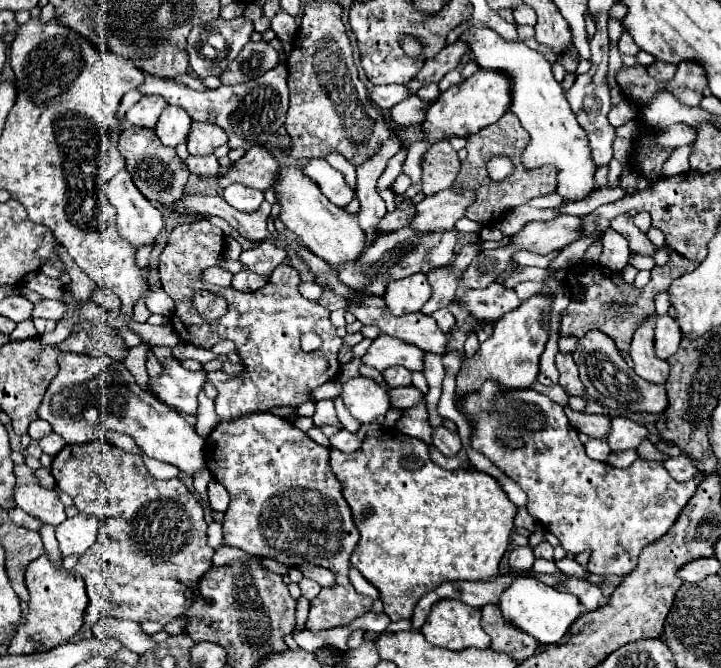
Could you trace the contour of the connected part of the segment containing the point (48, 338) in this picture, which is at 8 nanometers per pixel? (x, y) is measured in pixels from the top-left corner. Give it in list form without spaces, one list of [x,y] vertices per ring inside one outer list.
[[[71,317],[71,319],[61,319],[61,321],[57,321],[55,331],[51,331],[51,333],[47,333],[47,335],[41,337],[41,343],[47,345],[47,343],[59,343],[59,341],[65,341],[65,339],[73,333],[73,327],[75,327],[73,317]]]

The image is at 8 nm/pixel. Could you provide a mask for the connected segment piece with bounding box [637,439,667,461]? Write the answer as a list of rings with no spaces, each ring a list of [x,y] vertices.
[[[643,439],[643,441],[641,441],[641,445],[637,447],[637,451],[639,451],[639,455],[641,455],[641,457],[645,457],[645,459],[657,459],[657,461],[667,459],[663,453],[659,453],[659,451],[653,447],[653,443],[651,443],[649,439]]]

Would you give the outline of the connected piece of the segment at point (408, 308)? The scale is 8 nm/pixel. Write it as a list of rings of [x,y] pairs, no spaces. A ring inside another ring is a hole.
[[[415,273],[405,279],[391,281],[385,291],[385,303],[395,315],[419,311],[431,297],[431,285],[425,273]]]

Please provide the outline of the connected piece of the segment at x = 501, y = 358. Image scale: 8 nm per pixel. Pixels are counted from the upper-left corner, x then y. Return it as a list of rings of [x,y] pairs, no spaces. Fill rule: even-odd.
[[[535,294],[495,323],[493,335],[485,343],[481,343],[477,355],[467,359],[467,363],[463,363],[461,371],[457,373],[457,397],[479,389],[481,383],[487,379],[495,379],[503,387],[533,385],[539,373],[539,357],[547,343],[547,329],[543,325],[541,309],[552,301],[553,299],[548,295]]]

